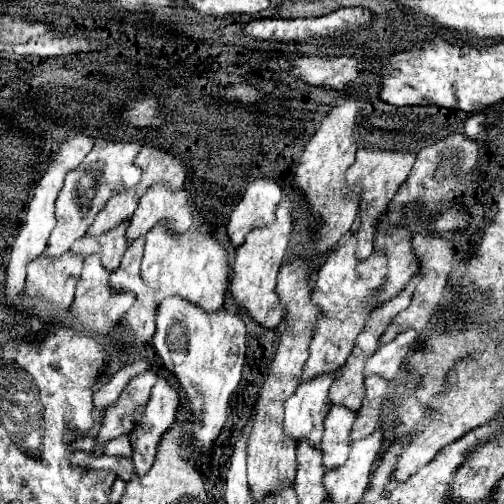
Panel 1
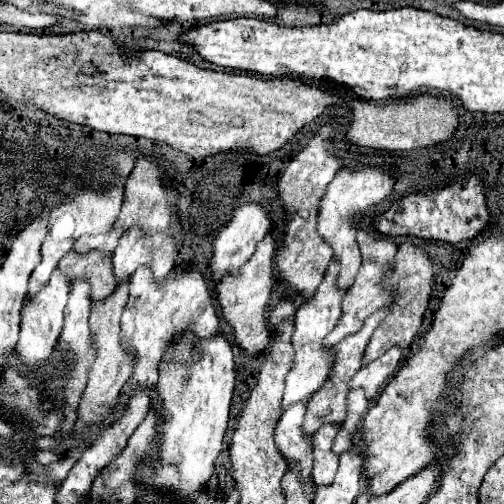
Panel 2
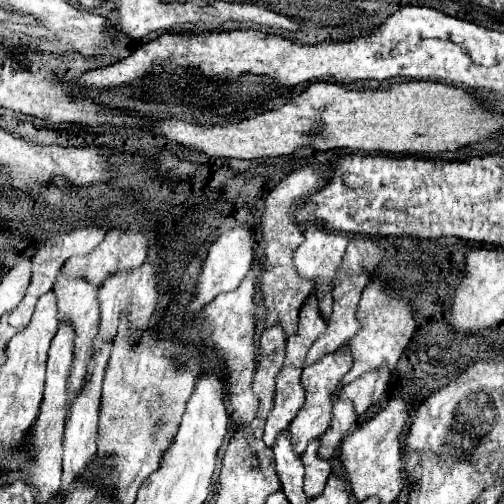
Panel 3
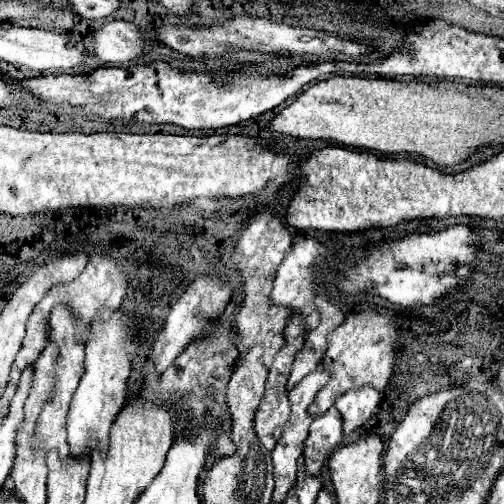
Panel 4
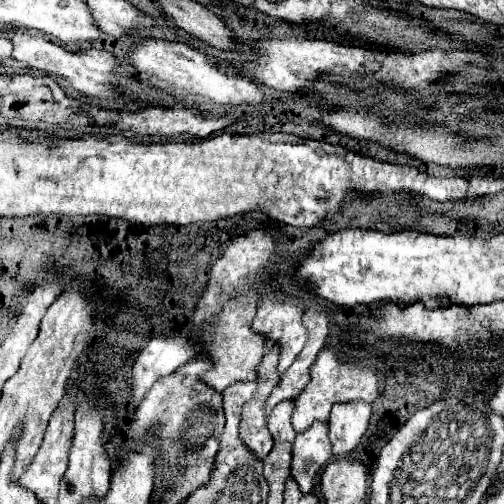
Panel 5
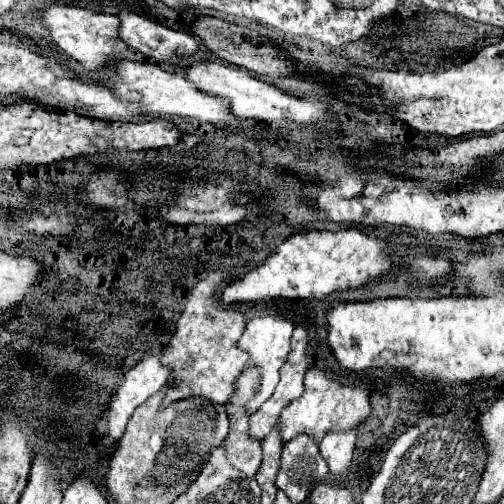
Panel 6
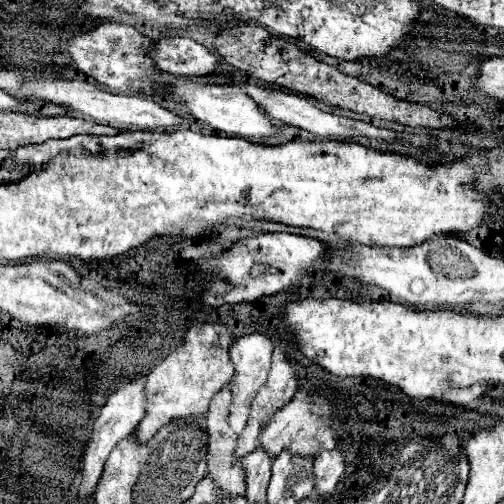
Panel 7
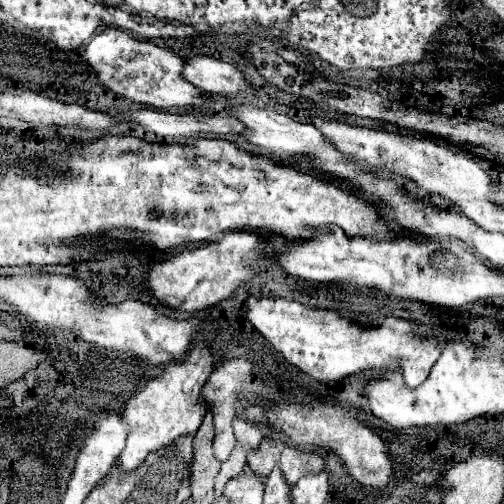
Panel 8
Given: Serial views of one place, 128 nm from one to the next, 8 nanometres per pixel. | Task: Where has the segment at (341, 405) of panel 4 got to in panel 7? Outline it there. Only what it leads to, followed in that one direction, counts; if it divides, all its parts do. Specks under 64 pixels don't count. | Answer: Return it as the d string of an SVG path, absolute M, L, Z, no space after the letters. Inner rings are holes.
M334 448L334 450L326 450L326 452L318 452L316 462L314 462L316 494L318 496L330 494L336 488L344 470L346 470L346 462L344 462L342 450Z

